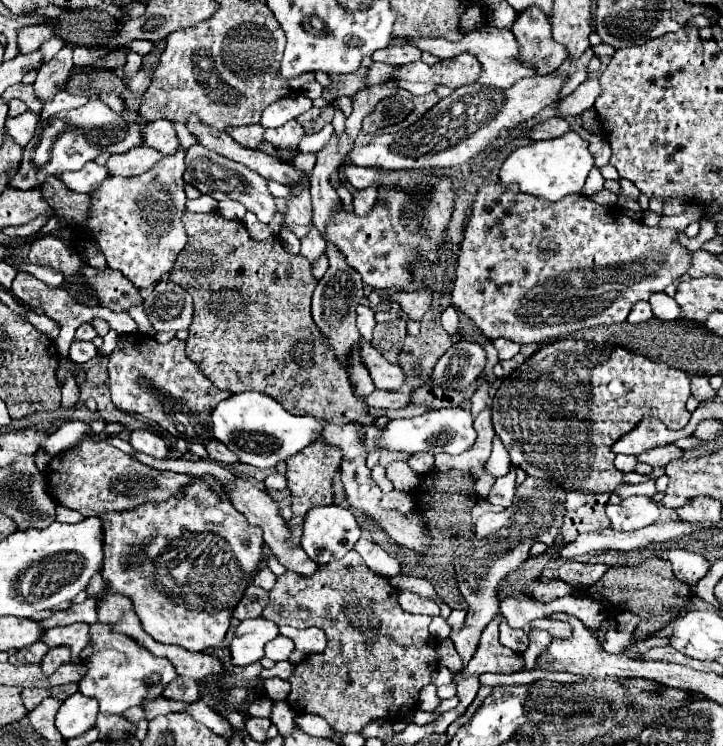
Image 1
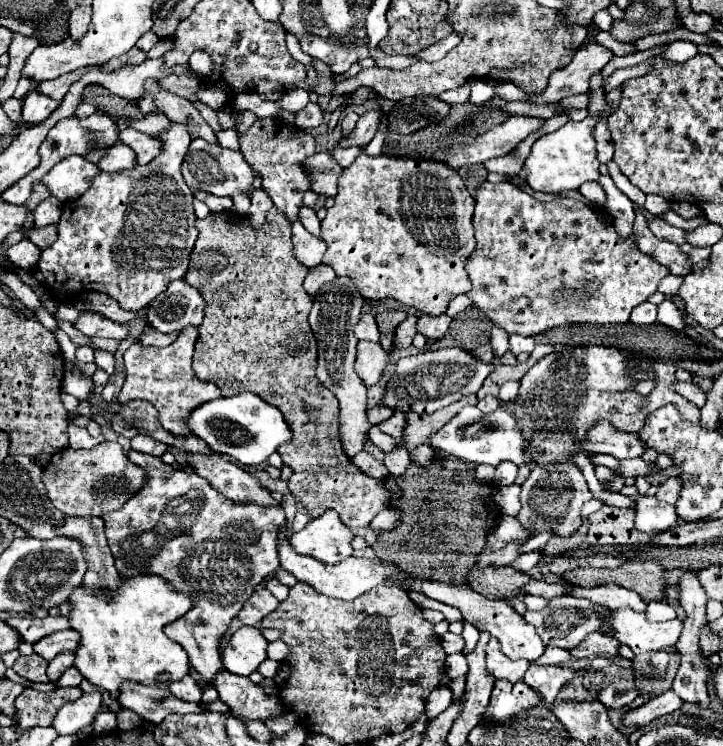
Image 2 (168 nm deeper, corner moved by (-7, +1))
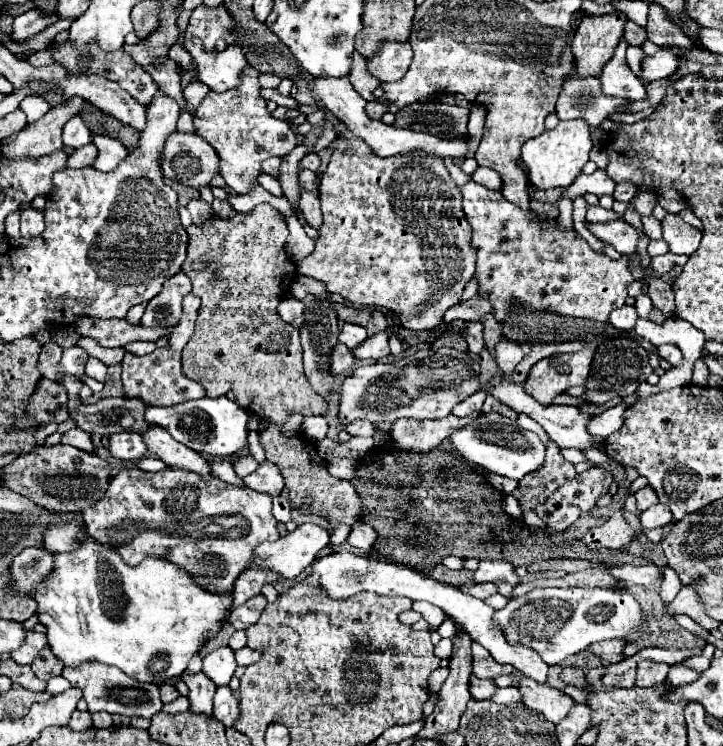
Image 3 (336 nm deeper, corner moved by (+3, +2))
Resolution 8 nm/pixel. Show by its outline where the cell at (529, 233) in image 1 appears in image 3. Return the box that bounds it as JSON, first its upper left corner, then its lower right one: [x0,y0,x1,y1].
[460,182,636,322]

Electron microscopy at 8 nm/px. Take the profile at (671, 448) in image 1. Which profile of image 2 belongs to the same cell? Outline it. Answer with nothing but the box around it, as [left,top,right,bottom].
[614,457,656,477]

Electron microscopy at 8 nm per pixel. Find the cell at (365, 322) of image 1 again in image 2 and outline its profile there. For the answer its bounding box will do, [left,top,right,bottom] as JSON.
[354,313,378,341]

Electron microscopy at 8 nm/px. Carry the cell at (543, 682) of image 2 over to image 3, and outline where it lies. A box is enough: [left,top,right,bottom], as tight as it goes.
[492,686,522,706]

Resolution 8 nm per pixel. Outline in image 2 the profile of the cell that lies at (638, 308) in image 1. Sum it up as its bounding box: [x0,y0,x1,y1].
[630,301,656,325]

